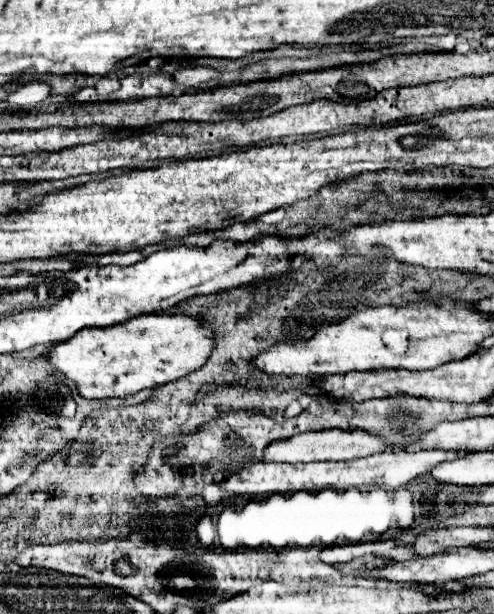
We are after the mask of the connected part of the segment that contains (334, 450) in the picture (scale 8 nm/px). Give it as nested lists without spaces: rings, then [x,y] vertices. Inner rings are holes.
[[[326,429],[318,433],[300,433],[292,439],[278,439],[276,443],[270,443],[270,447],[264,447],[262,461],[266,463],[310,463],[310,461],[350,461],[368,457],[380,451],[386,451],[388,445],[382,437],[366,433],[364,429],[344,431],[344,429]]]

